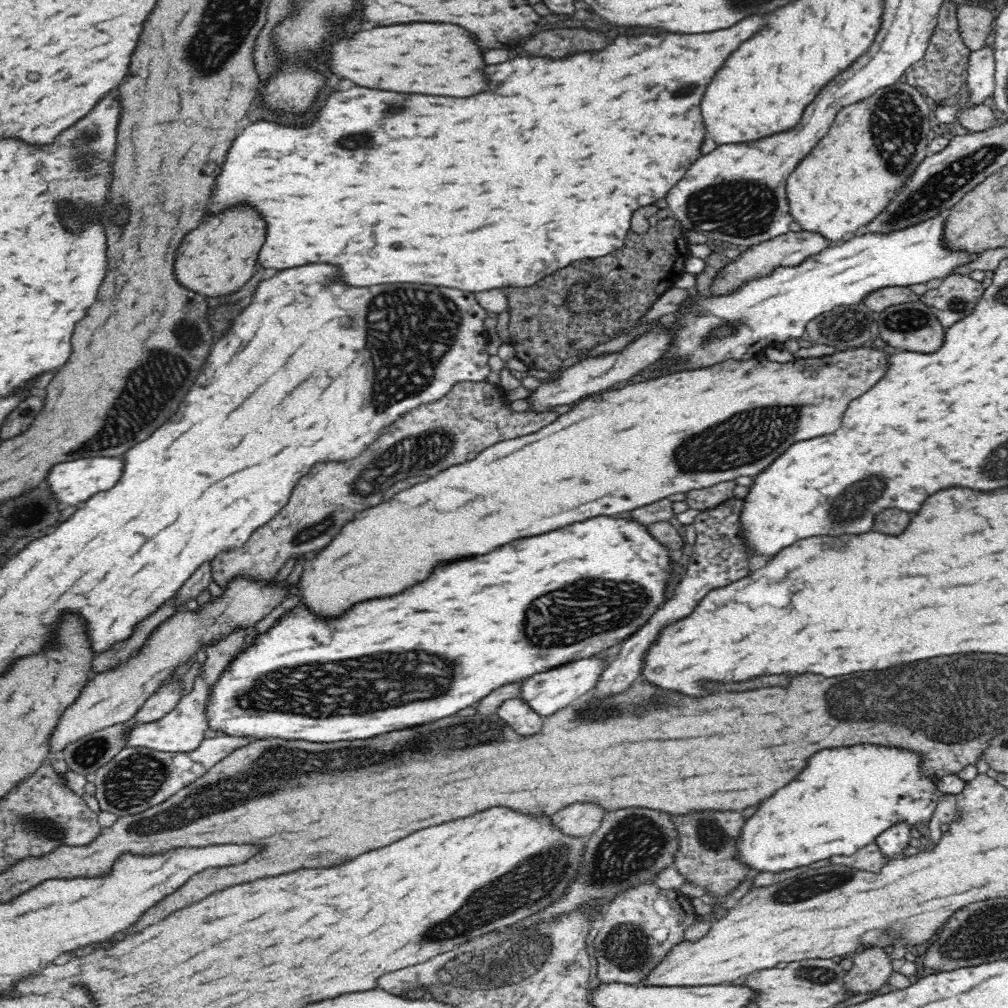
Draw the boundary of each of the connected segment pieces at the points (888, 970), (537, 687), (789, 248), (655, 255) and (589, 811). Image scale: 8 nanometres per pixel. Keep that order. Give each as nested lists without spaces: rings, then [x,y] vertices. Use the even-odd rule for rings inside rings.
[[[868,947],[852,957],[853,966],[843,976],[844,989],[850,996],[876,992],[893,973],[893,961],[880,947]]]
[[[598,654],[573,660],[565,665],[550,669],[548,672],[533,674],[526,679],[526,682],[521,682],[524,686],[520,686],[518,697],[526,702],[526,705],[530,706],[535,713],[538,713],[538,716],[549,717],[556,713],[558,709],[572,704],[576,699],[594,689],[600,674],[603,670],[606,670],[608,664],[609,661],[604,659],[602,654]]]
[[[802,230],[800,232],[790,231],[780,237],[771,238],[770,240],[760,242],[760,244],[749,246],[746,250],[738,254],[736,260],[731,260],[722,270],[718,271],[714,282],[712,282],[712,286],[708,286],[704,292],[708,292],[708,295],[714,297],[732,295],[736,288],[742,287],[755,279],[766,277],[780,266],[794,267],[795,265],[800,265],[806,258],[822,252],[825,248],[830,248],[834,244],[837,243],[825,239],[820,233]]]
[[[650,206],[650,210],[638,210],[638,218],[646,222],[642,230],[634,226],[629,230],[624,248],[608,254],[604,258],[588,258],[582,262],[574,262],[574,266],[566,266],[566,270],[558,270],[552,276],[546,276],[542,284],[532,288],[502,288],[504,297],[508,300],[507,312],[510,314],[510,340],[514,347],[515,356],[522,360],[528,368],[540,368],[546,372],[556,370],[558,362],[576,356],[576,350],[584,350],[589,346],[596,346],[608,342],[614,330],[628,326],[630,322],[638,320],[640,314],[644,316],[654,305],[656,300],[667,290],[675,288],[675,283],[685,273],[685,262],[689,256],[688,241],[685,229],[666,206]],[[530,300],[542,300],[542,306],[530,306]]]
[[[574,802],[554,814],[556,826],[570,836],[590,836],[602,822],[604,810],[598,804],[588,802]]]

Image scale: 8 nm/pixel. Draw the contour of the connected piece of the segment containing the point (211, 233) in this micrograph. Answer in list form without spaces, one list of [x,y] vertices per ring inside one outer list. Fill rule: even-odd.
[[[234,208],[220,216],[206,218],[198,230],[192,230],[180,244],[173,275],[180,285],[204,298],[230,295],[254,276],[256,256],[264,244],[264,238],[266,224],[250,208]]]

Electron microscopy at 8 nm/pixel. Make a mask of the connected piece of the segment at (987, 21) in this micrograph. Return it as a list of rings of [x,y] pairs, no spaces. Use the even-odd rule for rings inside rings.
[[[959,5],[957,12],[959,31],[968,49],[974,51],[985,46],[994,18],[994,14],[986,7]]]

